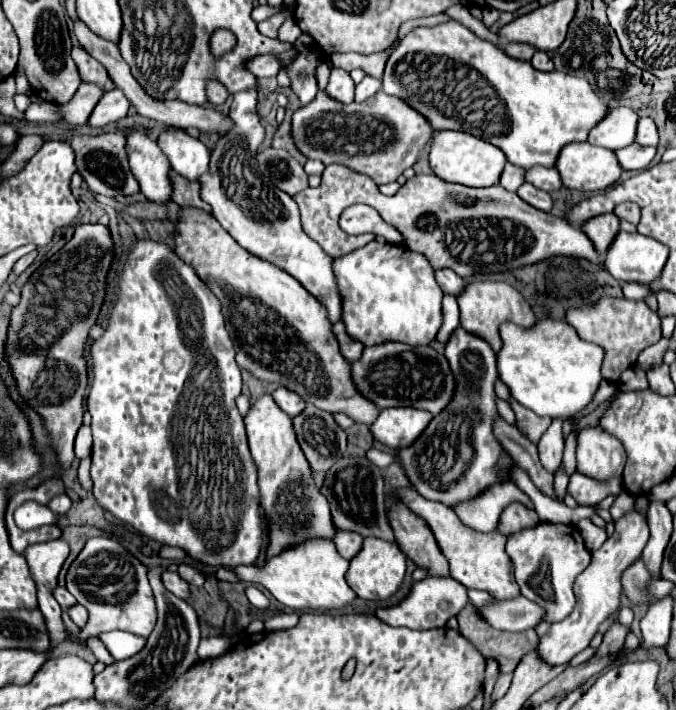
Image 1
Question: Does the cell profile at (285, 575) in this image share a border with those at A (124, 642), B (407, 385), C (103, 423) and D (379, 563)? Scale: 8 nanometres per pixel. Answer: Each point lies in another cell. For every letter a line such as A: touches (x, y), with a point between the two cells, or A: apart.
A: apart
B: apart
C: touches (243, 564)
D: touches (347, 582)

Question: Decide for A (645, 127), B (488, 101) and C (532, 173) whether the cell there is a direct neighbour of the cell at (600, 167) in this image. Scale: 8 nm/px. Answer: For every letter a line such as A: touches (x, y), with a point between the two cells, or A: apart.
A: apart
B: touches (564, 145)
C: touches (559, 176)

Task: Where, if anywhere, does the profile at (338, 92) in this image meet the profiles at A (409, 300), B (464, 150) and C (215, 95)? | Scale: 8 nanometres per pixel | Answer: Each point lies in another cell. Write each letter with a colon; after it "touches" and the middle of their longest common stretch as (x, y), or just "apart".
A: apart
B: apart
C: apart

